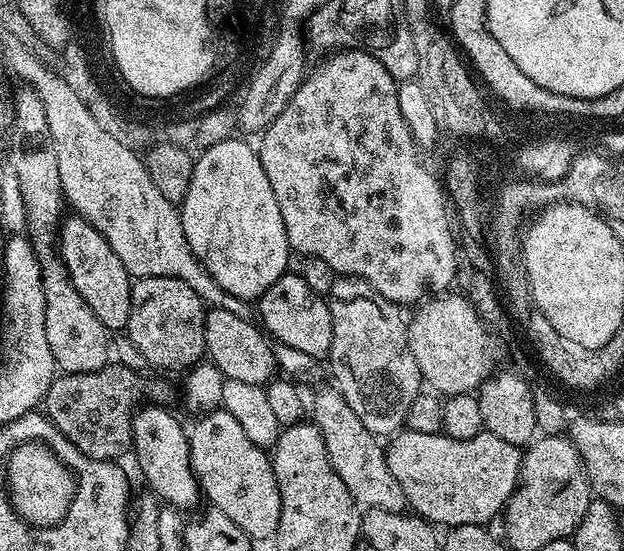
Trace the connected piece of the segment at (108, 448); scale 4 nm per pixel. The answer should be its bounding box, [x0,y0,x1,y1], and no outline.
[44,362,174,461]

